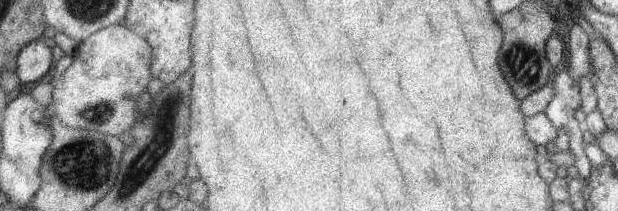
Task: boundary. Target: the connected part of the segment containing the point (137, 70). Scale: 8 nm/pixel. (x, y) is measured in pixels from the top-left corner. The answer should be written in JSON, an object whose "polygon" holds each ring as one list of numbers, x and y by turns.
{"polygon":[[113,24,86,37,75,49,71,56,72,63,58,75,53,76,52,85,52,110,54,115,66,129,90,131,104,135,119,136,126,134,134,121,139,118,136,109,136,97,146,90,146,84,152,78,150,75,150,53,148,43,130,31,123,24]]}

